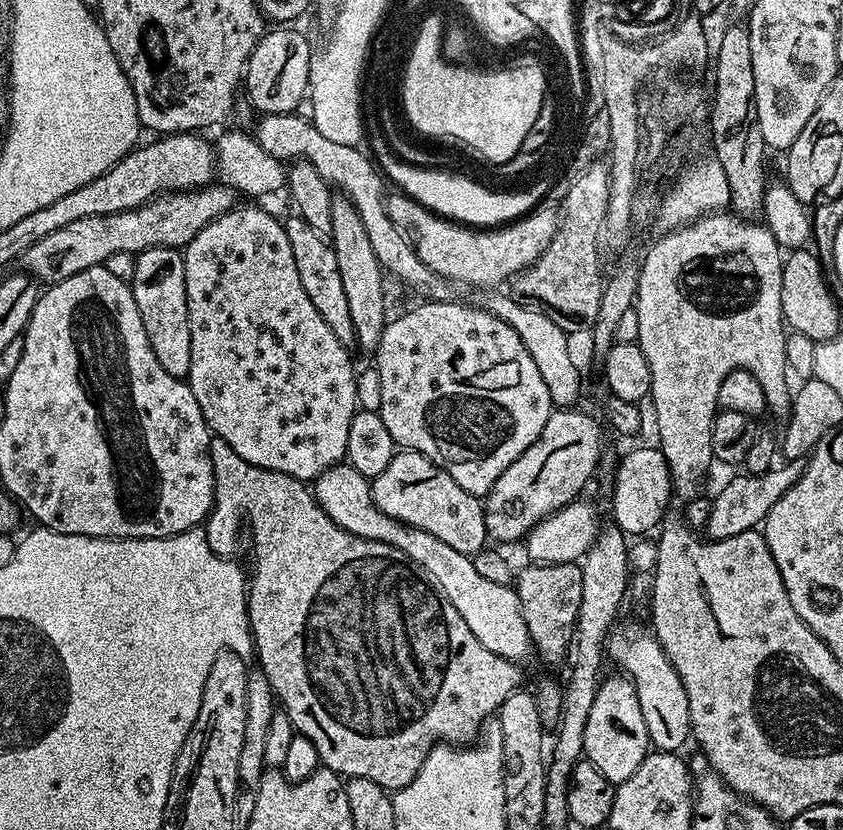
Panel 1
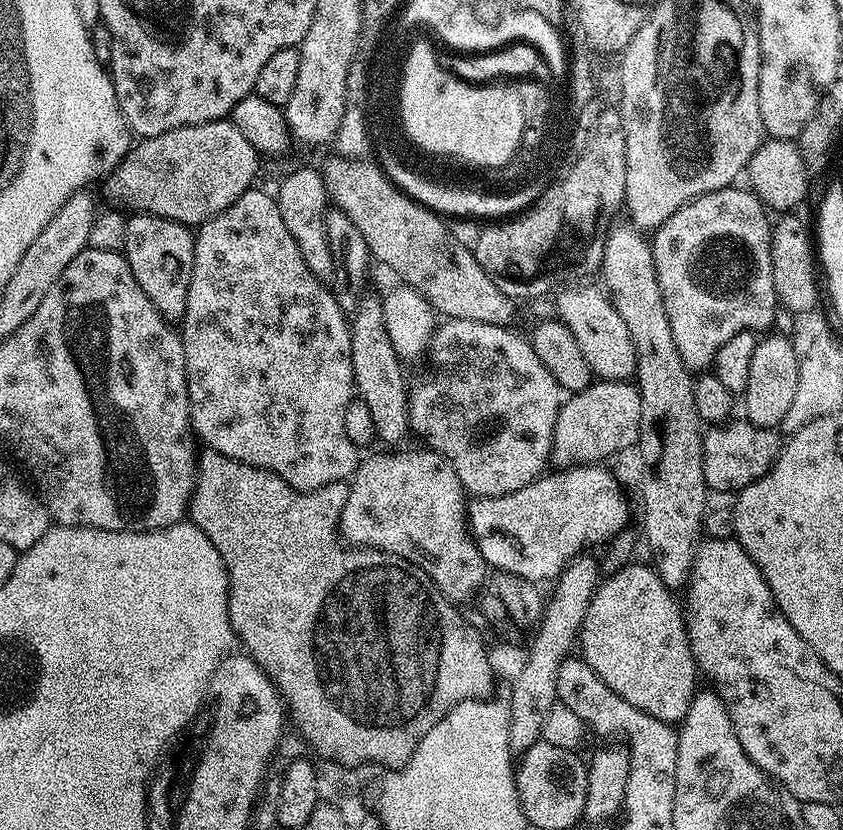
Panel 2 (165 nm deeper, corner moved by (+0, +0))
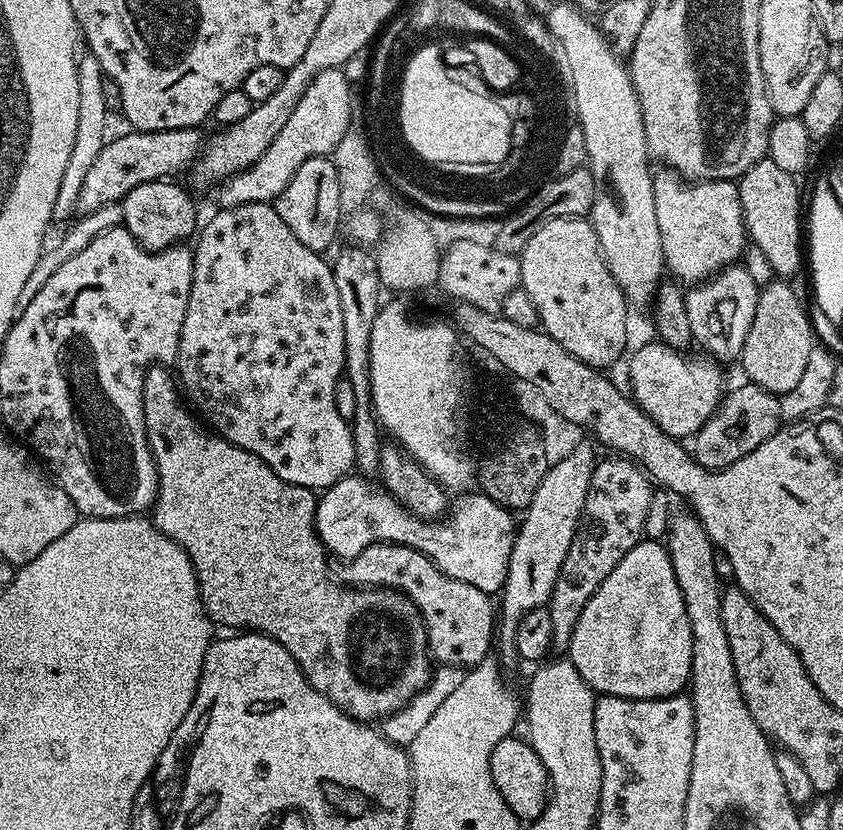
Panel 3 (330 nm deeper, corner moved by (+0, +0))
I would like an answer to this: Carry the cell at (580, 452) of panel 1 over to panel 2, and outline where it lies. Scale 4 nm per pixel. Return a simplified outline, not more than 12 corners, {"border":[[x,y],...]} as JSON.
{"border":[[597,379],[560,405],[560,466],[604,462],[640,442],[635,383]]}

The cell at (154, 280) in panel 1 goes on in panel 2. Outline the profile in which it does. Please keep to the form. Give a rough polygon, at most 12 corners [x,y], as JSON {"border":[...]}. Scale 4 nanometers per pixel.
{"border":[[145,212],[122,255],[146,298],[184,319],[193,229]]}

